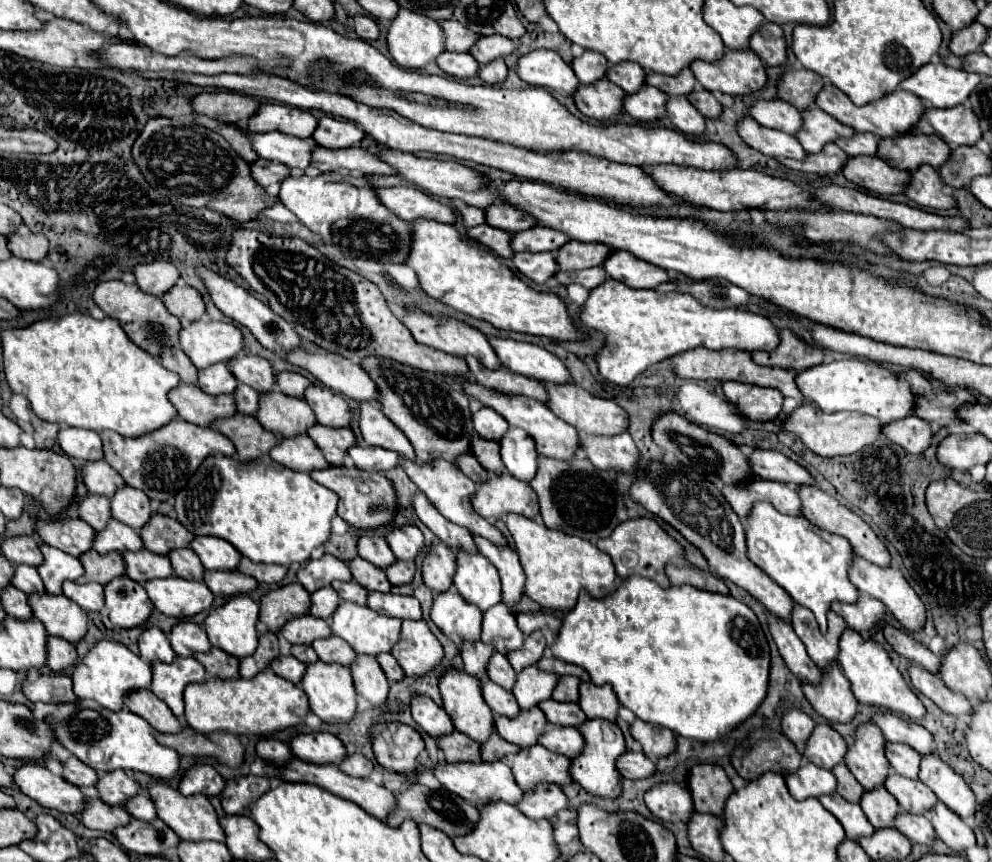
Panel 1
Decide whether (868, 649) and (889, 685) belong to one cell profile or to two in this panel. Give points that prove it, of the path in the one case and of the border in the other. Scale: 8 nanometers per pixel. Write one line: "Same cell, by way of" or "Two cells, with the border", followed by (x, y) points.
Same cell, by way of (866, 665)

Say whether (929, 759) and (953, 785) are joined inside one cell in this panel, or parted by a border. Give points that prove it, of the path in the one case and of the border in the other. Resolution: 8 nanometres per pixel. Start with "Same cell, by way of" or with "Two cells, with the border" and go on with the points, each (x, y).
Same cell, by way of (944, 769)

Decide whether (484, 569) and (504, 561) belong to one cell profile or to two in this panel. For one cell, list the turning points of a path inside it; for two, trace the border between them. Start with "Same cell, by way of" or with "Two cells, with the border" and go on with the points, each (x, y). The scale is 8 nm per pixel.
Two cells, with the border (478, 552), (486, 556), (498, 569), (502, 583), (502, 601)

